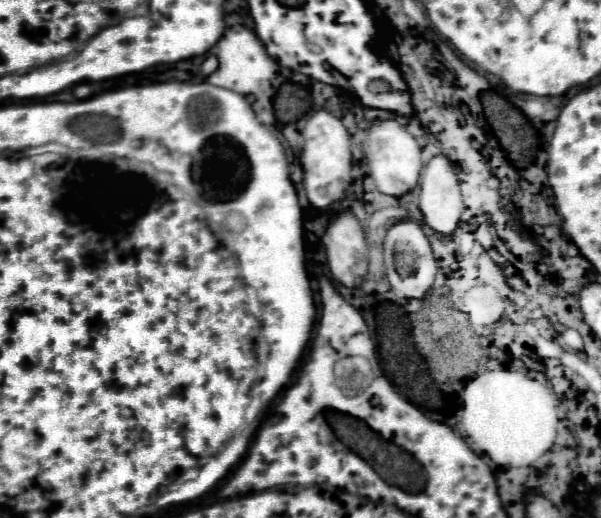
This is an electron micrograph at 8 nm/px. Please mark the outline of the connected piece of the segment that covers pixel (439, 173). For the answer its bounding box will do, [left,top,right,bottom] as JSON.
[420,154,464,238]

